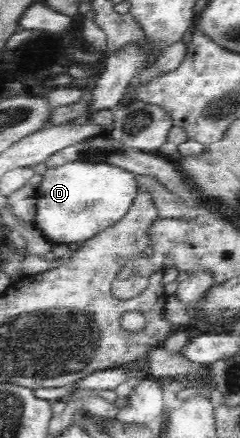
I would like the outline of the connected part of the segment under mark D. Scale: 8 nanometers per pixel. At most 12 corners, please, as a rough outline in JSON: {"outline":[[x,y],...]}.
{"outline":[[110,164],[48,168],[34,224],[52,244],[116,225],[138,191]]}

